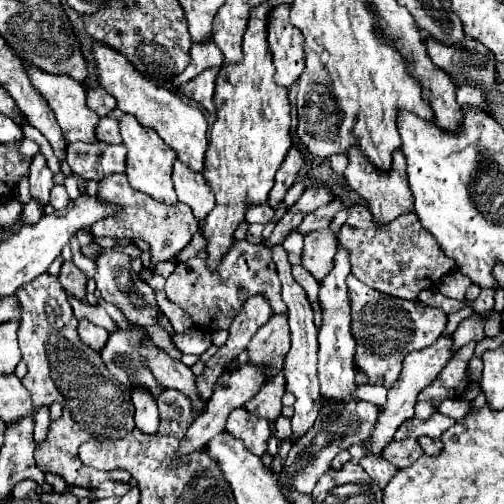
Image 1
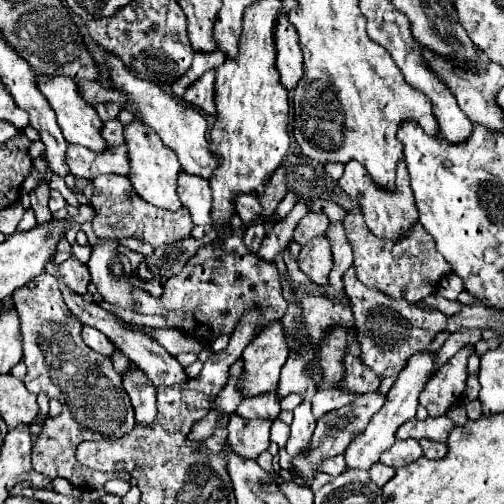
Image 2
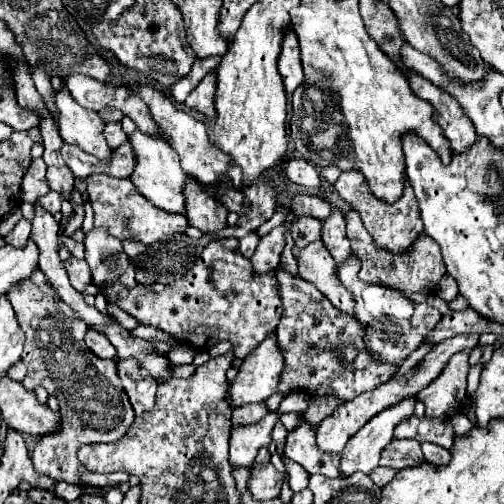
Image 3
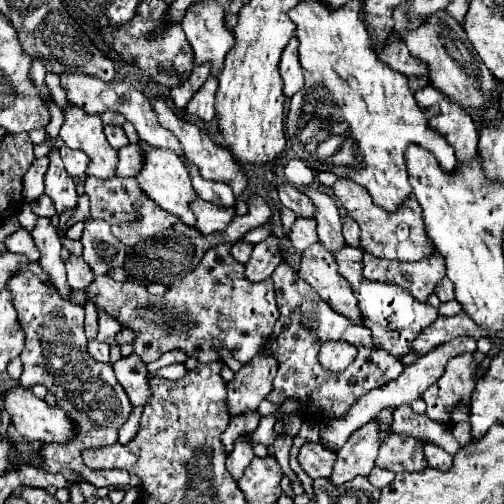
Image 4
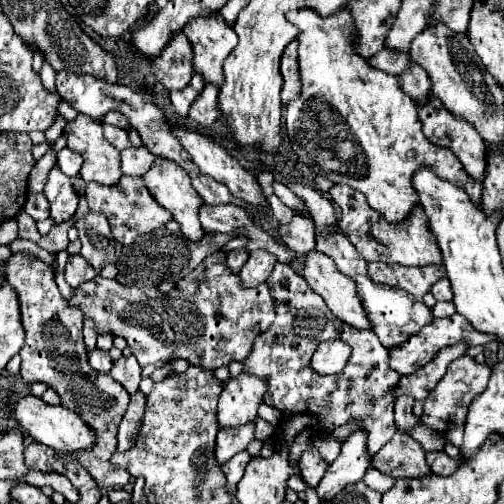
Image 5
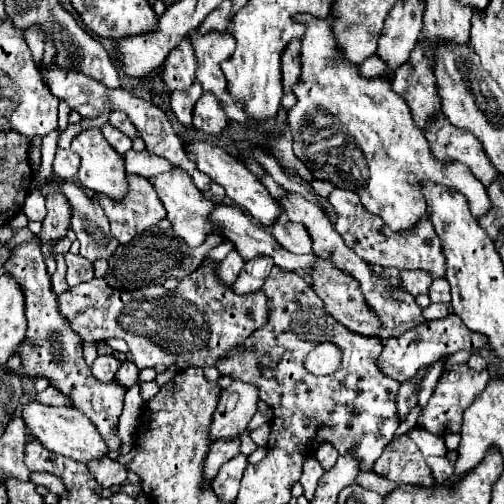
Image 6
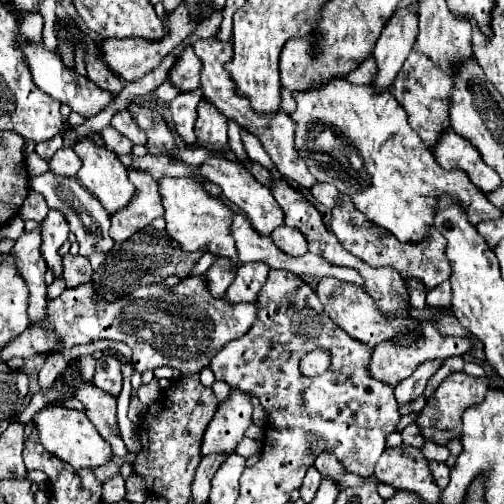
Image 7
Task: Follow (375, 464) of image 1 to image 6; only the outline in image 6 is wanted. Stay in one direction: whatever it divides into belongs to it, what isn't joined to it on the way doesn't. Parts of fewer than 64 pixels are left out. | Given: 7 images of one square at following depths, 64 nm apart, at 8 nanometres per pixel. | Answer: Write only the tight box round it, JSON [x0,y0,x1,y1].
[356,472,396,496]

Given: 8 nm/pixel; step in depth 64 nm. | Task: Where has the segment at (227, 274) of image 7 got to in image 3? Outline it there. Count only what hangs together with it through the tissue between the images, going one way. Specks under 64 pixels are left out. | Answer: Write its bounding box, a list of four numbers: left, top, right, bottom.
[240,230,260,258]

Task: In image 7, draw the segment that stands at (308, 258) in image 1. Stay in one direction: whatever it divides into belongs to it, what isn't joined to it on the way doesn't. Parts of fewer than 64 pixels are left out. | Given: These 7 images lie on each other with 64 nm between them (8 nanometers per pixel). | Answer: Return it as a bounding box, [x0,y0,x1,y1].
[316,278,420,348]

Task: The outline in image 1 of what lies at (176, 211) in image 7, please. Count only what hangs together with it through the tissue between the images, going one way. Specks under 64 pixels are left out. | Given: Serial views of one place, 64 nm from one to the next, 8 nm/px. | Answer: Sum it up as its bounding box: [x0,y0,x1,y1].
[120,114,176,204]

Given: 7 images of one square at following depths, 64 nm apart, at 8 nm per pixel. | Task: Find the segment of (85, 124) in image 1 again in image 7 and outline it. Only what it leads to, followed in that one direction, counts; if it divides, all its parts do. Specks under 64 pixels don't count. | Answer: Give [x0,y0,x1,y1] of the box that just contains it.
[72,136,134,214]

